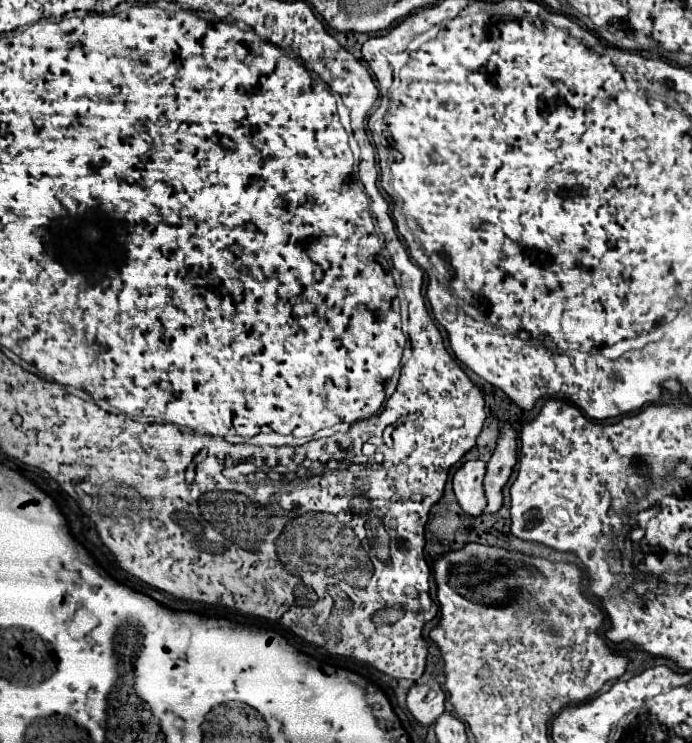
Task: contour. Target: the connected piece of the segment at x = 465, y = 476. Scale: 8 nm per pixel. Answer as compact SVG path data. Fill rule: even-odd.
M467 461L453 475L453 491L467 515L481 515L485 511L485 491L483 477L487 465L483 461Z

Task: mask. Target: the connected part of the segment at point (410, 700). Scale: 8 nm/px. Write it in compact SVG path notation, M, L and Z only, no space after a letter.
M439 683L413 685L407 695L407 709L419 725L433 725L445 711L445 693Z

